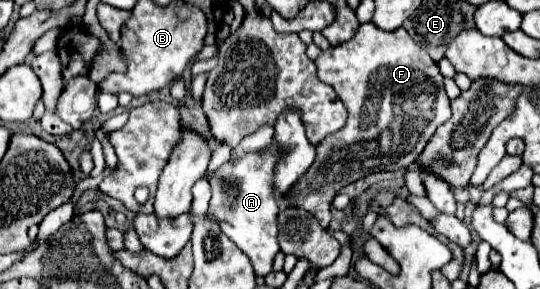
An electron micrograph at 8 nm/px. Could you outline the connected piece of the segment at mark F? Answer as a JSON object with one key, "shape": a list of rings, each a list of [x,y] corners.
{"shape":[[[362,24],[350,42],[328,48],[314,62],[318,78],[330,84],[344,102],[348,122],[316,146],[314,164],[292,188],[286,202],[308,210],[328,228],[330,204],[340,188],[372,172],[408,168],[418,160],[436,128],[452,116],[452,110],[438,64],[404,28],[384,32],[374,24]]]}

